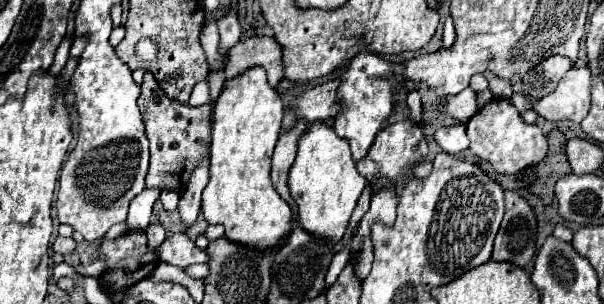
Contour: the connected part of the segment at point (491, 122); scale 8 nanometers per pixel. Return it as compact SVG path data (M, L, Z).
M495 98L477 110L467 124L467 136L471 140L469 150L479 158L489 160L499 174L517 174L519 170L543 160L547 154L547 138L541 128L535 124L525 124L515 106L503 98Z

